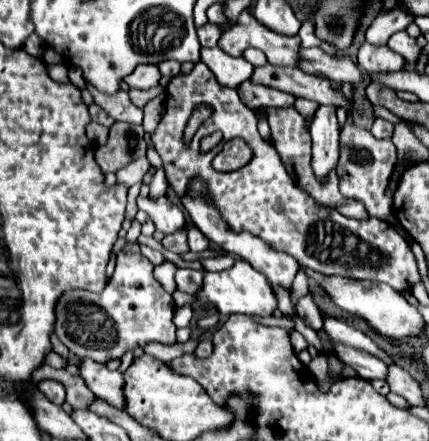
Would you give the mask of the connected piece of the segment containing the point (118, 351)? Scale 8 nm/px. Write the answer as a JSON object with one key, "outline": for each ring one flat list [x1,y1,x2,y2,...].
{"outline":[[120,253,118,267,114,269,112,279,104,287,102,293,90,291,68,291,60,297,56,305,56,335,70,349,74,357,92,359,96,363,106,363,110,359,122,359,128,351,136,347,146,347,150,341,158,341,164,345,176,343,176,325,172,323,174,315,174,299,164,287,154,279,154,265,140,253]]}

